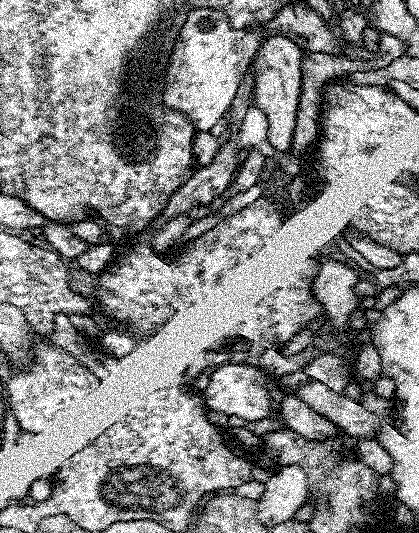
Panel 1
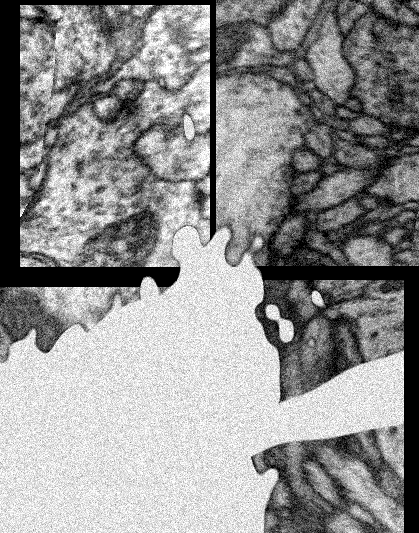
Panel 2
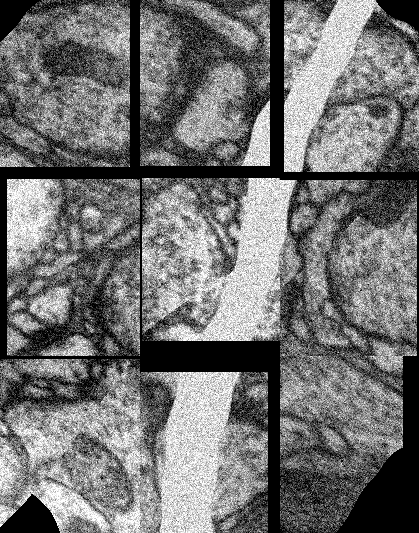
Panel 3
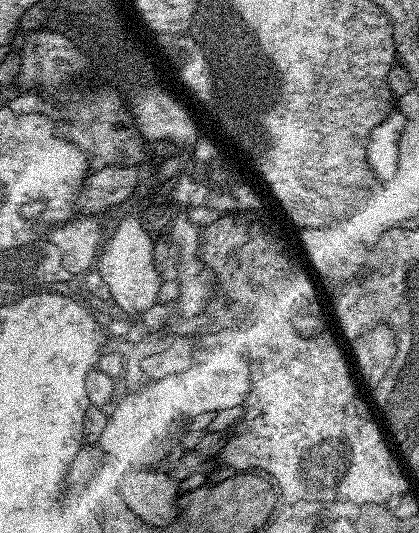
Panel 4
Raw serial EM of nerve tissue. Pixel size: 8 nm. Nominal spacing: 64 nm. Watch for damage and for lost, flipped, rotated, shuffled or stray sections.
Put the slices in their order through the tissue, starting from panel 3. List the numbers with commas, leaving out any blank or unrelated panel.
3, 1, 2, 4

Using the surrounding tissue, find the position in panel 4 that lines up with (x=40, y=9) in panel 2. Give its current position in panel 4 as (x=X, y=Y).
(x=228, y=200)

